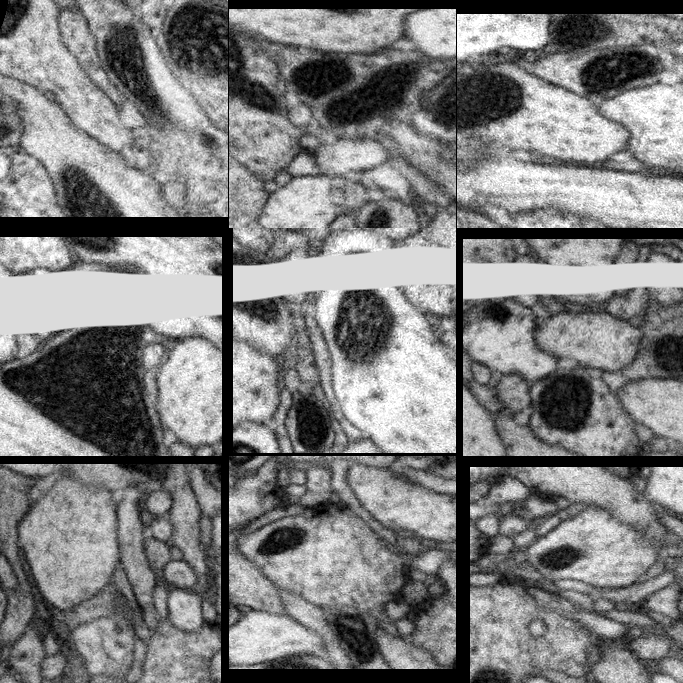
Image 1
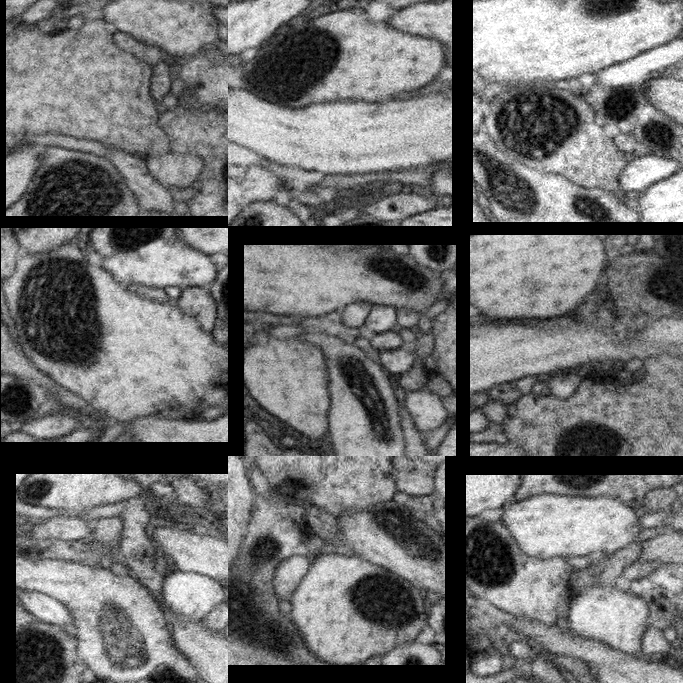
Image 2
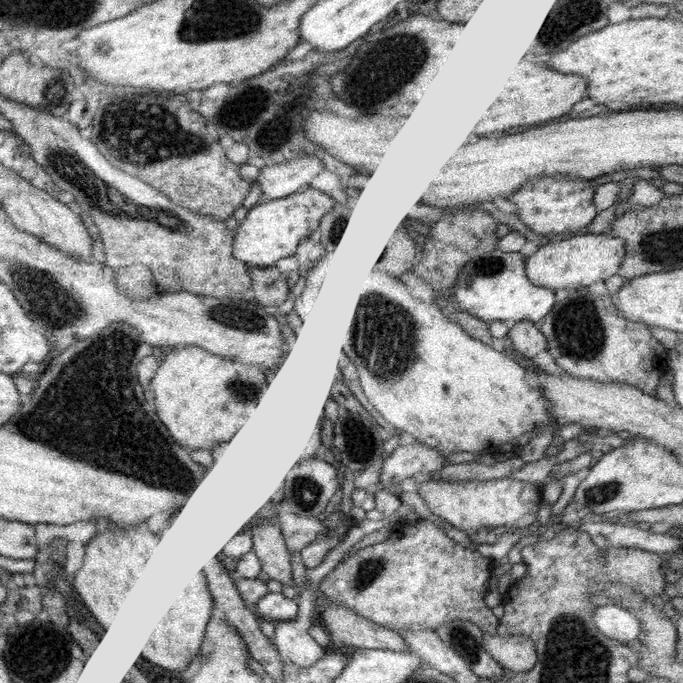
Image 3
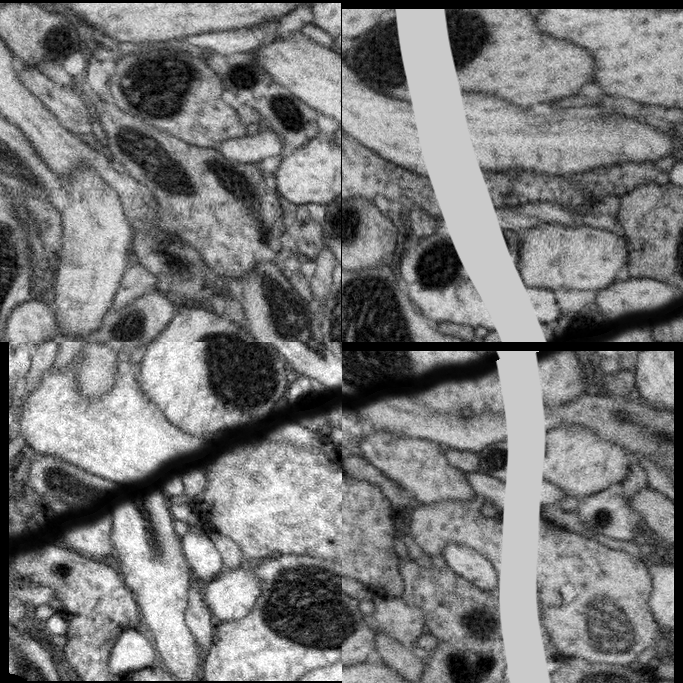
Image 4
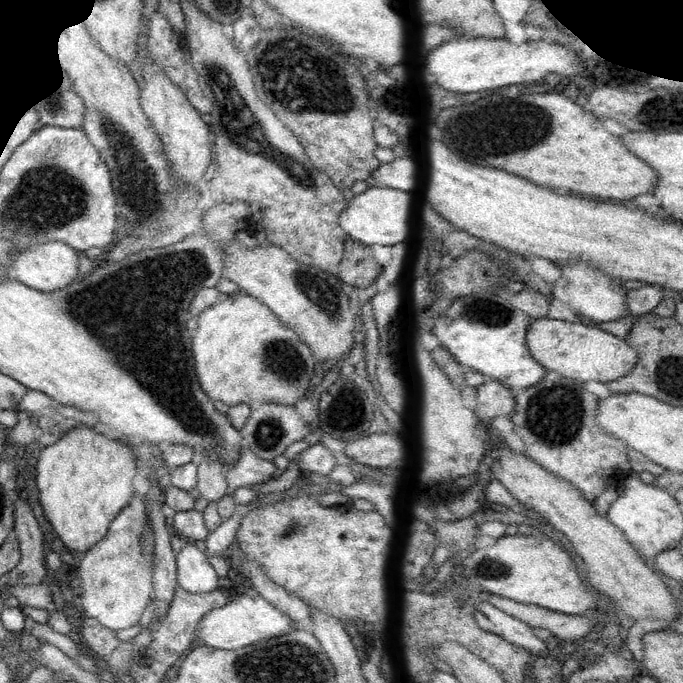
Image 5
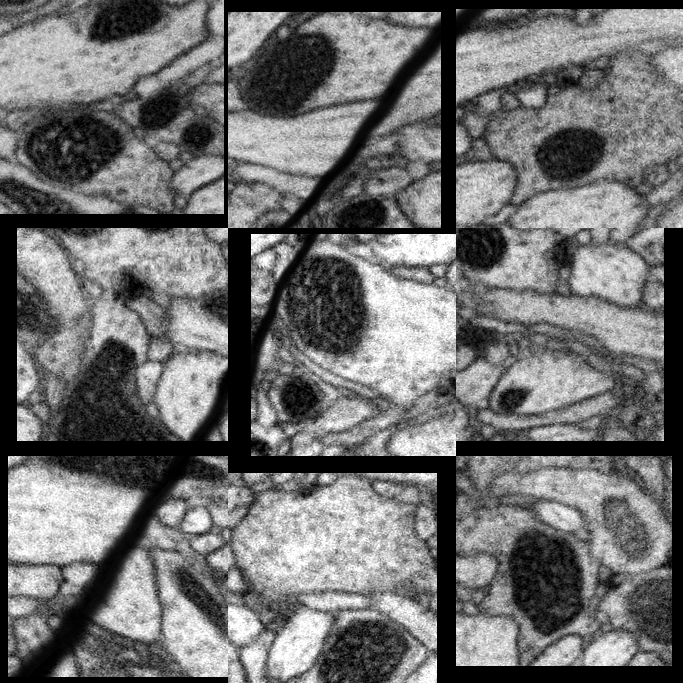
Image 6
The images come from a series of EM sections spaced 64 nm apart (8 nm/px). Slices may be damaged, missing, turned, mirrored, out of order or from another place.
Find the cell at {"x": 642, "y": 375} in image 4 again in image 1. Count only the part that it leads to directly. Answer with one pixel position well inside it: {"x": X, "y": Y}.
{"x": 678, "y": 484}

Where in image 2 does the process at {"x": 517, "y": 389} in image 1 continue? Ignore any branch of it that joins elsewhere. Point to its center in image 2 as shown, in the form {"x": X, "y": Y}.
{"x": 194, "y": 302}

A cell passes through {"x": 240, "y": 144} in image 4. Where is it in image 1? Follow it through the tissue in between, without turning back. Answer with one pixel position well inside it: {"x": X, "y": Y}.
{"x": 347, "y": 156}

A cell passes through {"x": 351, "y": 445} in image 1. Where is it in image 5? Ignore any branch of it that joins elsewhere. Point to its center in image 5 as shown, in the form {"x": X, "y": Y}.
{"x": 387, "y": 450}

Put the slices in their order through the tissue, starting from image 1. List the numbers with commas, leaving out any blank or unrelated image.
1, 3, 5, 6, 2, 4

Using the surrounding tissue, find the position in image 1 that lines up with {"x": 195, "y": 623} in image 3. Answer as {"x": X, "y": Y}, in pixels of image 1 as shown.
{"x": 96, "y": 573}

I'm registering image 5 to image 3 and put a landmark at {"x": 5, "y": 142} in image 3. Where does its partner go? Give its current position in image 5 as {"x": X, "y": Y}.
{"x": 165, "y": 22}

